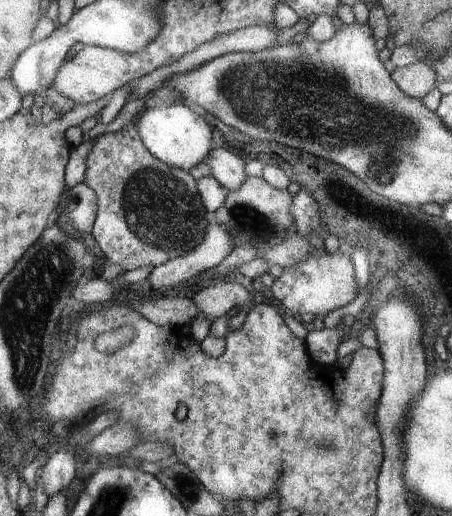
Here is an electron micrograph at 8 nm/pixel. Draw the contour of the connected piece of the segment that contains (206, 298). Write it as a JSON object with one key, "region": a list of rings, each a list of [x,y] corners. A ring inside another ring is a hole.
{"region":[[[220,282],[198,290],[193,300],[200,311],[211,320],[224,316],[238,306],[251,306],[252,294],[238,282]]]}

